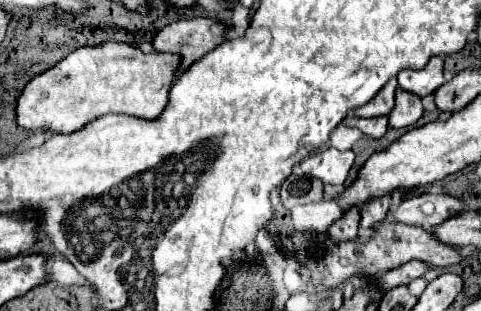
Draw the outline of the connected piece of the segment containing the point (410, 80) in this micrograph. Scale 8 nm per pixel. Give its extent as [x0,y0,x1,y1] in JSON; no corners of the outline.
[397,57,445,97]

